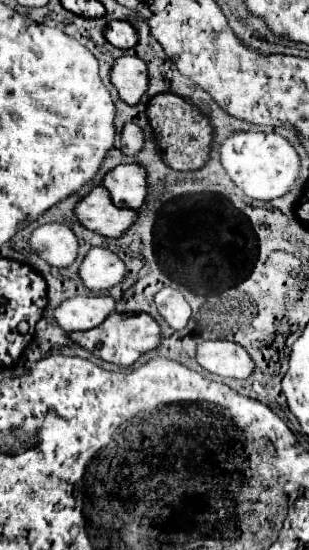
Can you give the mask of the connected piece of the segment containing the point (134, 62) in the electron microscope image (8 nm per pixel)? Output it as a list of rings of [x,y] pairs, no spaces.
[[[119,57],[111,67],[111,83],[117,87],[119,97],[135,105],[147,91],[147,65],[139,57]]]

